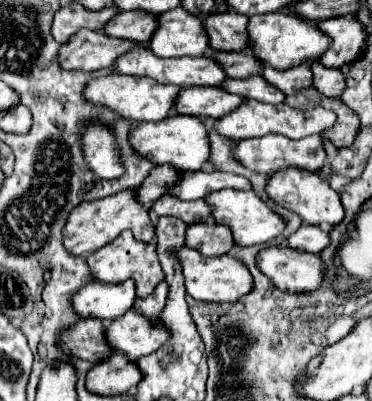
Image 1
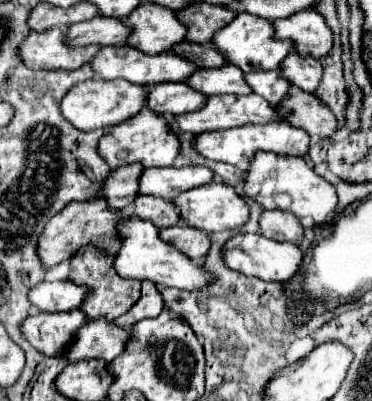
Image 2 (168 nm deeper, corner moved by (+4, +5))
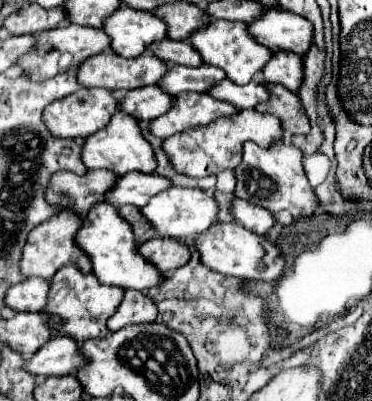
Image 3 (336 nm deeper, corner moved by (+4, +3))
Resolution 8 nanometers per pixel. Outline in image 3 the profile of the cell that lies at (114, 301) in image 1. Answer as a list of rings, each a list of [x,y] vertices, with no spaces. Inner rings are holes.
[[[30,277],[22,283],[16,283],[6,293],[6,305],[14,311],[28,311],[28,313],[40,313],[48,305],[48,293],[50,283],[42,277]]]

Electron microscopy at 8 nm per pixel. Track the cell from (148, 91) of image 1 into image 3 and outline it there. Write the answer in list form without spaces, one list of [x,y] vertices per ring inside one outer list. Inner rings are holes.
[[[82,87],[76,93],[50,103],[44,109],[44,123],[48,125],[48,131],[54,133],[56,137],[86,139],[98,129],[102,129],[118,109],[120,109],[120,101],[114,97],[114,91],[100,87]]]

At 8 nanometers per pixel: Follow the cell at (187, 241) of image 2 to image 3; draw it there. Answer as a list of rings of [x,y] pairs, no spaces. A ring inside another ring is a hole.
[[[154,237],[140,245],[140,251],[162,273],[170,273],[190,261],[190,249],[172,237]]]

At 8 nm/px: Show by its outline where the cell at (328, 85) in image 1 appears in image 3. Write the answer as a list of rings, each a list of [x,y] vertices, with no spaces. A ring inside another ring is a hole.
[[[274,53],[264,67],[266,83],[284,85],[290,91],[298,91],[304,83],[304,59],[298,53]]]

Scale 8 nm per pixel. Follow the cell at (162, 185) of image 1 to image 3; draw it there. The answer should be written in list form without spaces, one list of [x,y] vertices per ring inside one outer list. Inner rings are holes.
[[[104,169],[86,175],[56,173],[48,185],[48,201],[84,217],[94,205],[106,201],[106,193],[116,185],[116,179],[116,173]]]

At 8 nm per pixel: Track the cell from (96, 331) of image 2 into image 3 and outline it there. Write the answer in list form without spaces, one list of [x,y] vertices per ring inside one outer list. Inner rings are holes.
[[[58,335],[52,341],[44,343],[32,359],[26,361],[26,367],[36,377],[52,375],[74,375],[84,365],[80,353],[80,343],[68,335]]]

